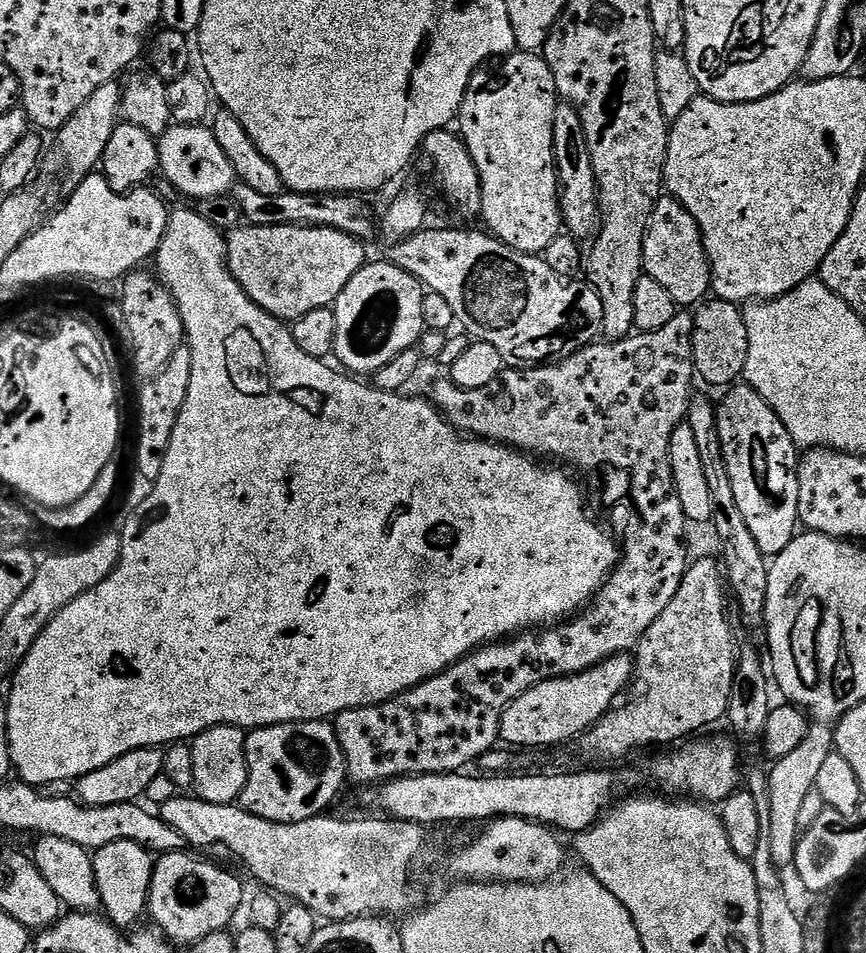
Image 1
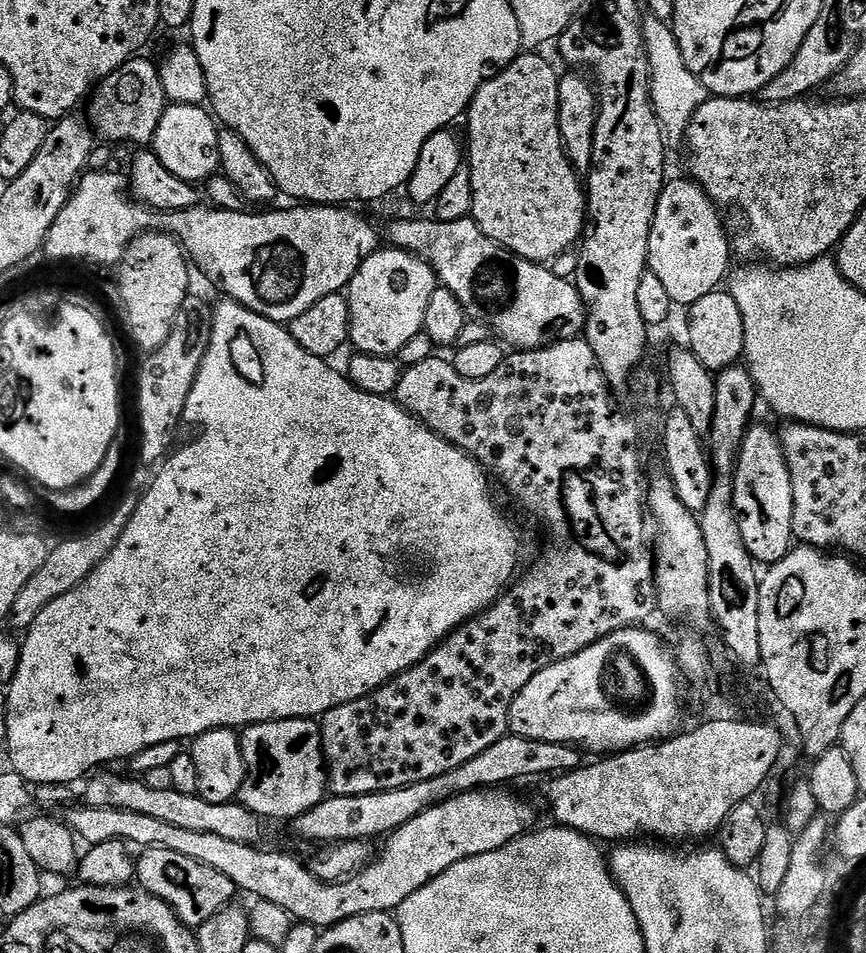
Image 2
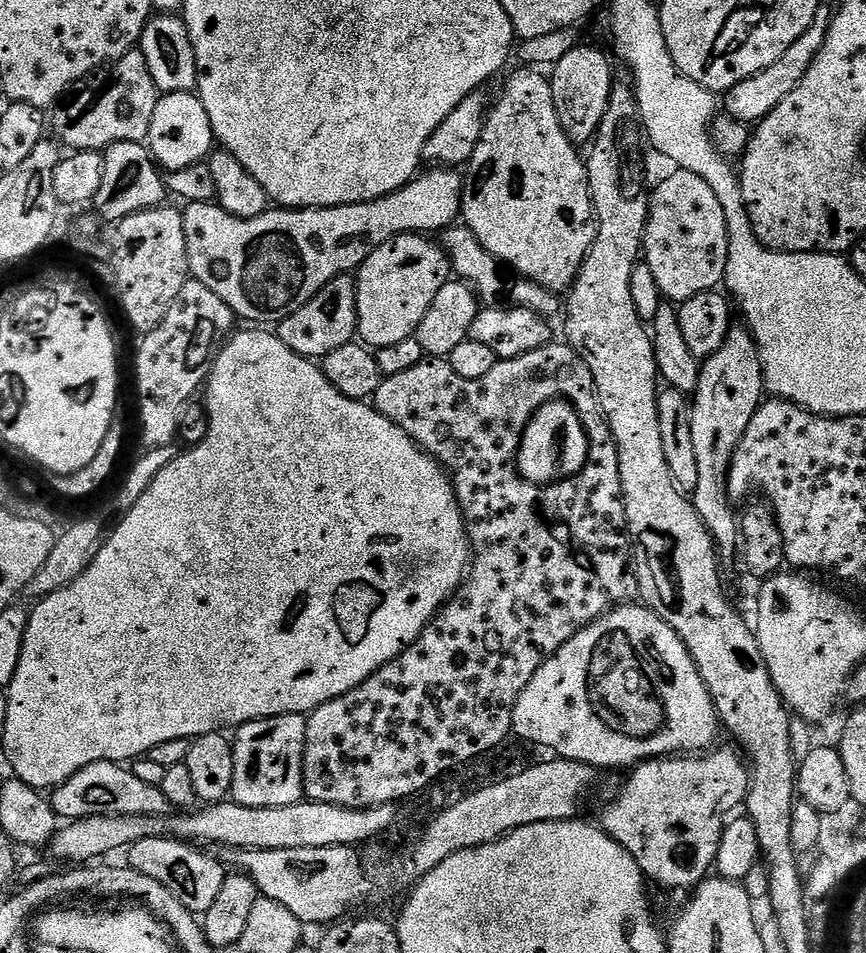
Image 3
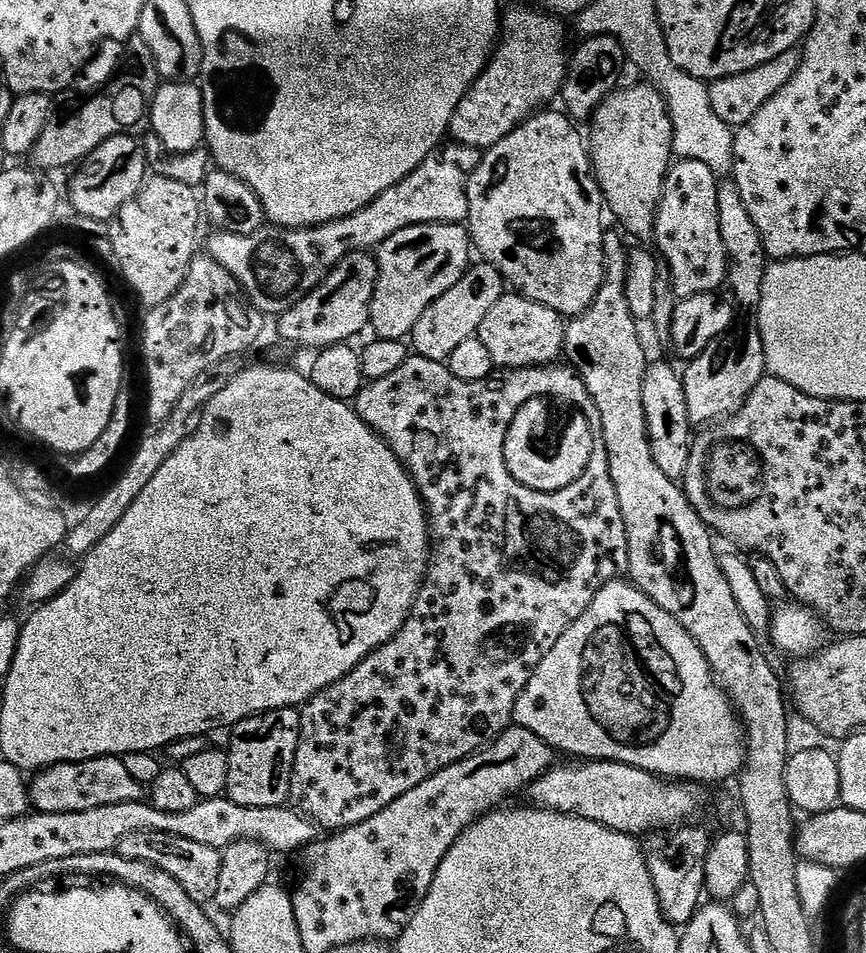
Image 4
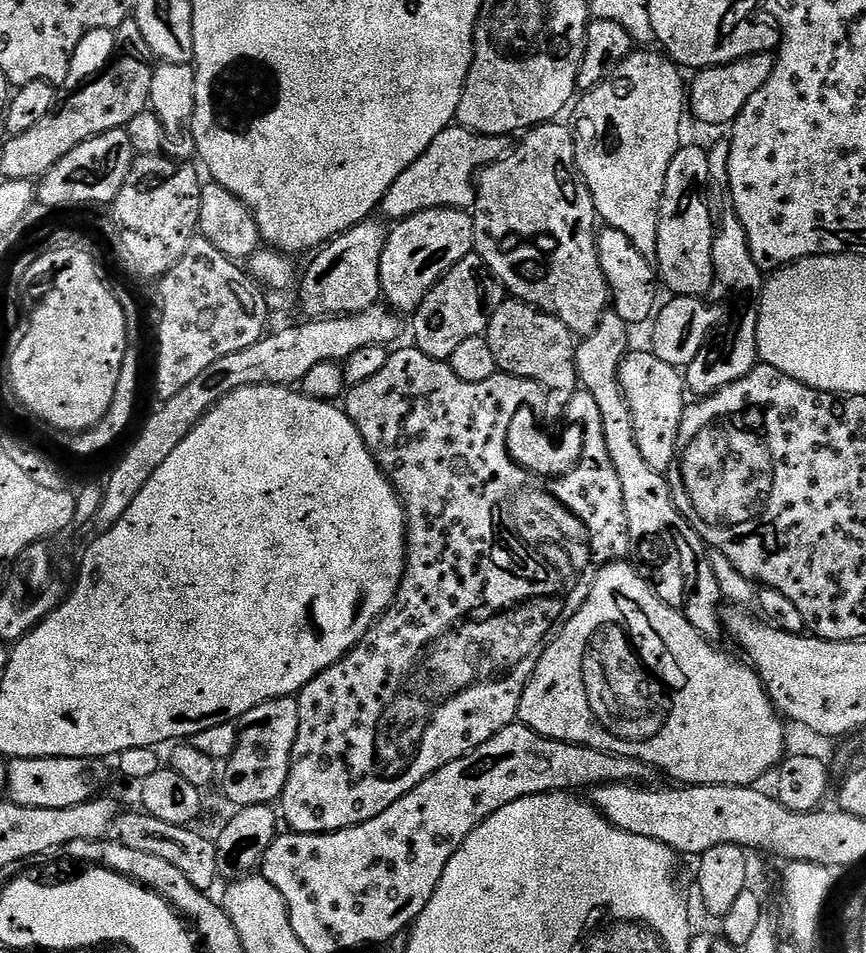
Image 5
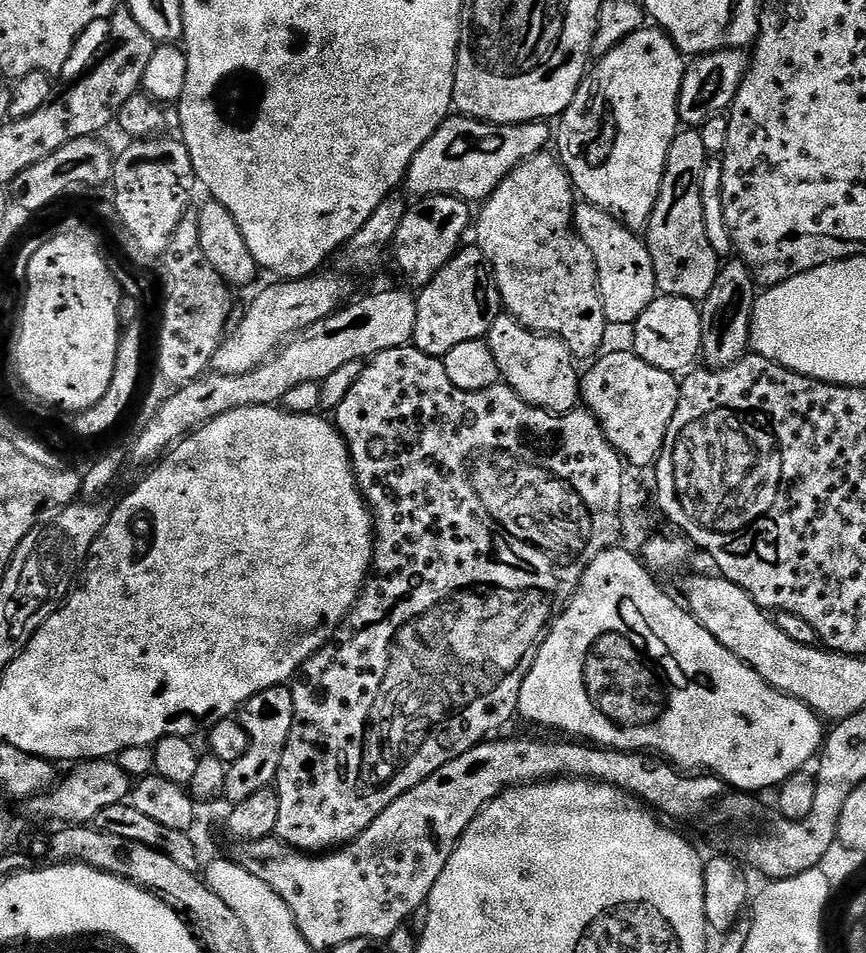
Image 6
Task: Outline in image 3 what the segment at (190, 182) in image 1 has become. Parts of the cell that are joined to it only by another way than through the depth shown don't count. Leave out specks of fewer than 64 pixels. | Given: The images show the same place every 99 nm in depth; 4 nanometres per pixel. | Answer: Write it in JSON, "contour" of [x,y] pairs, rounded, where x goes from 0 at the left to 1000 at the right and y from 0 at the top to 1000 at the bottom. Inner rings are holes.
{"contour":[[[191,97],[181,104],[169,154],[181,173],[194,180],[239,169],[247,155],[247,144],[242,120],[238,120],[238,111],[233,111],[226,97]]]}

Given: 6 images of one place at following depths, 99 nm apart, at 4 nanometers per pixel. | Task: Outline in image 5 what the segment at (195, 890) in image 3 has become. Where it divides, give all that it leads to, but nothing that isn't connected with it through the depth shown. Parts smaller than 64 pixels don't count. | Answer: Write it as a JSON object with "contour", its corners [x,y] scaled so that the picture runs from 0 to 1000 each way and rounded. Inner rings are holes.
{"contour":[[[164,850],[156,851],[137,852],[132,863],[127,863],[124,880],[136,884],[136,888],[145,888],[149,892],[164,892],[164,896],[178,896],[178,900],[188,900],[196,905],[196,909],[210,913],[210,917],[215,917],[215,921],[219,921],[219,925],[229,934],[240,936],[252,928],[249,887],[244,880],[239,881],[233,874],[225,873],[225,868],[196,867],[196,863],[187,863]]]}

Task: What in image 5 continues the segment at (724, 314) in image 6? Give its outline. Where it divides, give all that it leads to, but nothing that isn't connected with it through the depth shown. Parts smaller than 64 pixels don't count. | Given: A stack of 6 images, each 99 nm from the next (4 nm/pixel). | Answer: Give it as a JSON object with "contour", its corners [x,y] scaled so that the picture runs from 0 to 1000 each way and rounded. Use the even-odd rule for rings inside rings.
{"contour":[[[843,216],[837,217],[833,231],[830,228],[826,244],[824,296],[821,298],[818,313],[824,319],[846,316],[846,325],[845,335],[841,340],[819,354],[811,367],[806,369],[806,374],[791,387],[791,404],[806,418],[819,416],[834,405],[860,396],[878,378],[874,367],[874,334],[878,310],[885,296],[882,286],[871,275],[861,241]]]}

